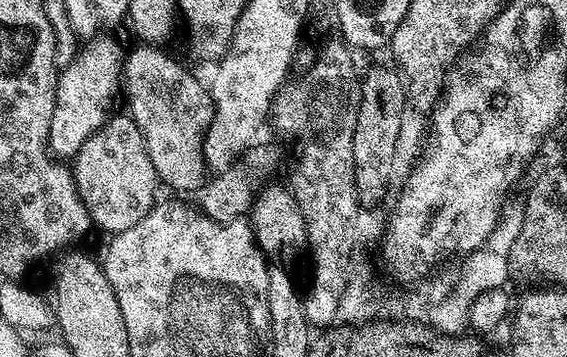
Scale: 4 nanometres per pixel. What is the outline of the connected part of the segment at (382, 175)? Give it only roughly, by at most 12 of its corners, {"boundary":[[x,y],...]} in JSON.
{"boundary":[[421,115],[356,120],[356,187],[372,208],[415,155]]}

